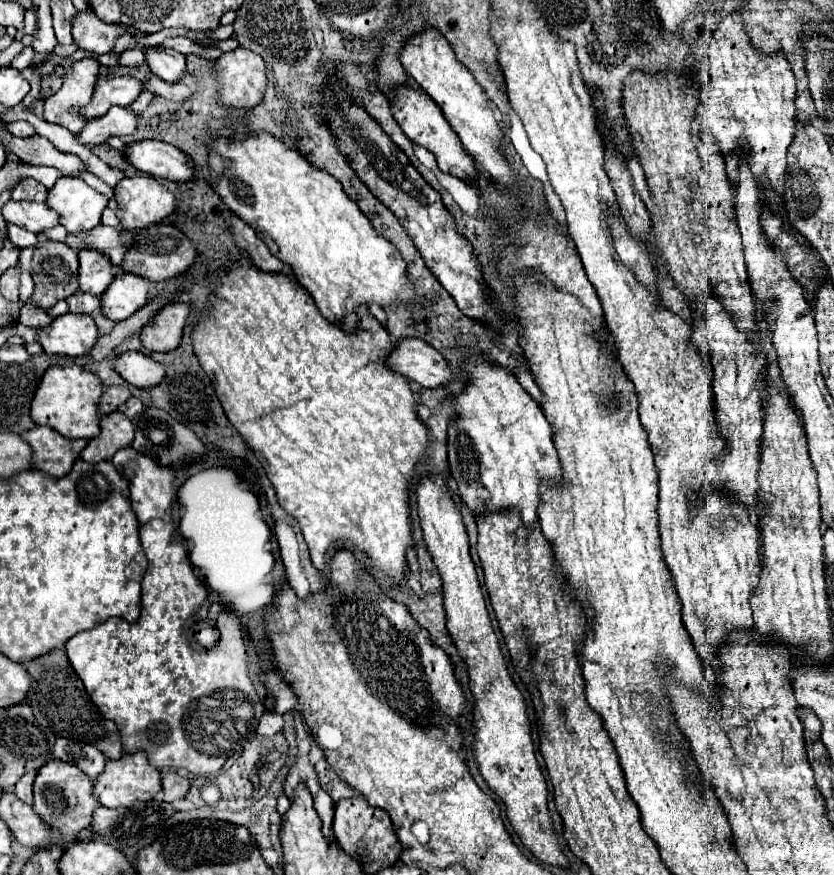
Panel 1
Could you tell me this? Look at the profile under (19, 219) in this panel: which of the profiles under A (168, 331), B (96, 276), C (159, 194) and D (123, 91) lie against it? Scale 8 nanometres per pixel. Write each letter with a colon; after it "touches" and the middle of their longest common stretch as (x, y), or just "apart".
A: apart
B: apart
C: apart
D: apart

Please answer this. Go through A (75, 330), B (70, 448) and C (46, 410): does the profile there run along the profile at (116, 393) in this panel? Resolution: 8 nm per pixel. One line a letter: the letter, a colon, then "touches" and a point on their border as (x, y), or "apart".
A: apart
B: apart
C: touches (99, 401)

